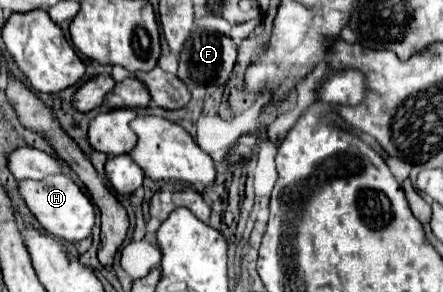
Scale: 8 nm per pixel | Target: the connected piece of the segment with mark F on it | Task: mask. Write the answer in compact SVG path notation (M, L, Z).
M194 28L188 36L188 40L182 46L180 52L180 66L176 76L188 86L212 86L212 84L226 84L228 76L236 64L236 44L232 38L220 34L220 32L210 32L206 28Z

